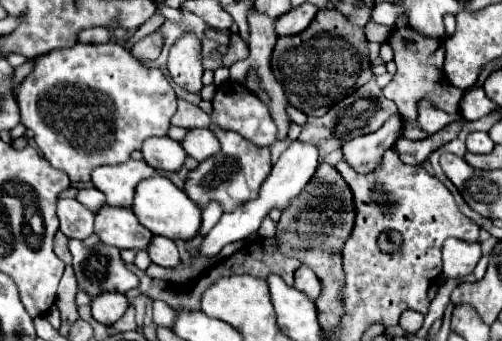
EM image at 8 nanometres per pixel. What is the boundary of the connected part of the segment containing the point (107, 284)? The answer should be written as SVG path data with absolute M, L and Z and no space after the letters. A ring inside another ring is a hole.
M72 239L70 241L70 253L74 257L72 265L76 271L76 279L78 279L78 287L82 291L86 291L90 297L96 297L98 293L126 293L134 287L138 287L138 277L126 269L122 257L120 257L120 249L112 247L112 245L102 245L96 243L94 247L86 247L84 241L80 239Z

